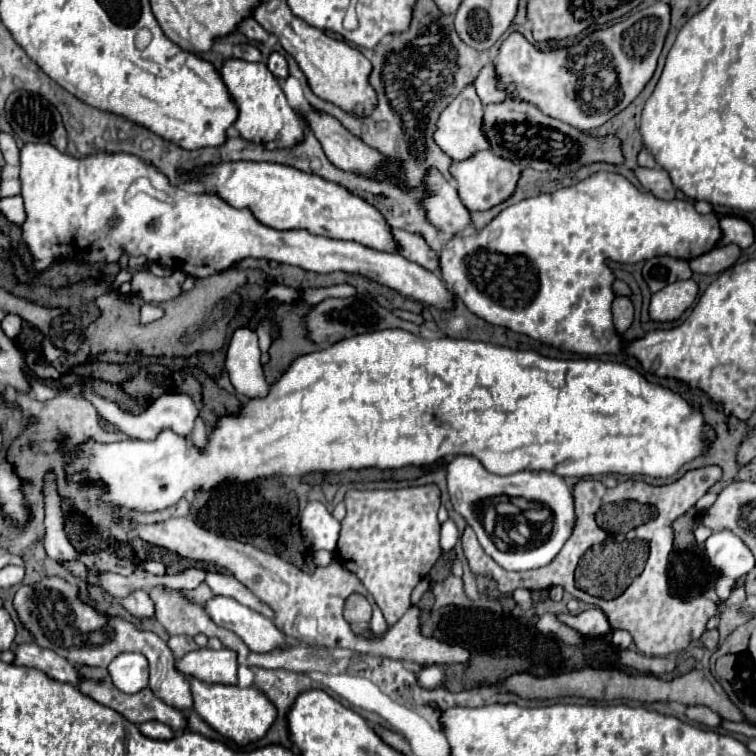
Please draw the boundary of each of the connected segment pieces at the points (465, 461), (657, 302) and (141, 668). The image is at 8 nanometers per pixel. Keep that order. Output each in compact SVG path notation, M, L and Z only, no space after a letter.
M455 456L447 466L447 486L455 512L475 530L483 550L505 570L547 566L569 540L575 512L565 480L553 472L521 470L509 476L487 472L475 456Z
M681 280L665 286L663 290L655 292L651 298L651 306L649 306L651 318L659 322L677 320L687 308L693 306L697 292L699 288L695 280Z
M123 652L115 656L107 670L113 680L113 686L127 694L135 694L143 690L149 682L147 658L139 652Z

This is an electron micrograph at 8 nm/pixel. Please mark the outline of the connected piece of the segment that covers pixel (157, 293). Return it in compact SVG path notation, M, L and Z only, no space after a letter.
M175 270L171 276L157 278L151 272L135 272L131 280L131 292L141 296L147 302L167 302L183 294L183 282L185 274Z

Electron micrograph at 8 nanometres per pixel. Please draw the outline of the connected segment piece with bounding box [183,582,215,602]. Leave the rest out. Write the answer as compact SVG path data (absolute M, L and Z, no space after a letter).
M201 582L195 590L183 590L183 594L187 594L193 602L207 602L207 600L215 598L215 594L211 592L211 588L205 582Z

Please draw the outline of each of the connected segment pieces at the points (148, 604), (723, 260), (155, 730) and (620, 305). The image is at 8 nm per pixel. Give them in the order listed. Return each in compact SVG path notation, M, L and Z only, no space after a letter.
M137 590L137 592L129 594L127 598L121 600L121 604L135 618L155 618L155 604L149 598L149 594L143 592L143 590Z
M727 244L727 246L721 246L717 250L711 250L709 254L693 258L689 264L691 264L693 272L719 274L719 272L727 270L729 266L733 266L739 256L741 256L741 248L737 244Z
M153 720L143 722L139 726L139 730L141 730L141 734L145 734L149 738L155 738L155 740L169 740L169 738L175 736L175 732L169 726L165 726L161 722L153 722Z
M617 296L613 302L613 322L619 334L623 334L633 322L633 304L629 298Z

